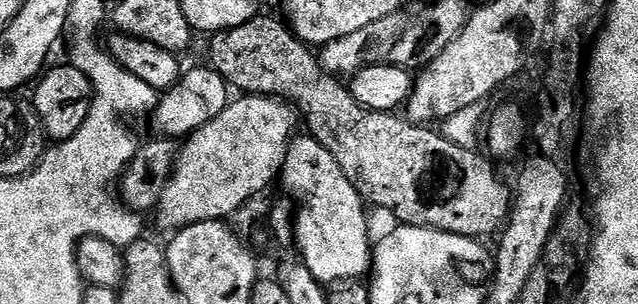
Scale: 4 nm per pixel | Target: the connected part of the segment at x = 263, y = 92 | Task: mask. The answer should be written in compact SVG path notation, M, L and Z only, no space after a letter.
M256 16L240 27L212 33L212 70L226 80L228 87L235 86L247 96L270 96L293 104L307 121L310 137L315 138L337 160L337 168L349 176L364 203L388 210L396 223L414 226L420 231L456 234L476 240L486 239L486 234L502 231L511 213L513 190L499 179L494 166L485 158L478 158L474 150L466 150L445 140L438 129L407 121L395 112L377 112L357 104L350 89L339 83L336 75L323 69L320 59L313 55L312 47L301 41L286 21Z

